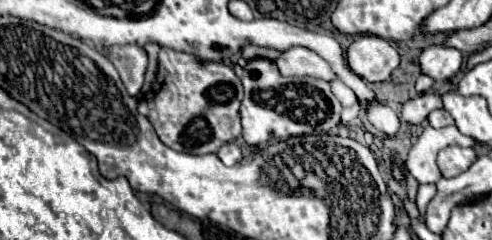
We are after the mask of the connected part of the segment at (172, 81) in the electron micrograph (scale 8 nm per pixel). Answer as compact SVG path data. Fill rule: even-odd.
M160 49L158 75L152 89L142 97L138 111L148 117L156 135L174 151L190 155L216 153L224 143L242 135L240 123L242 81L226 63L198 61L196 55Z

